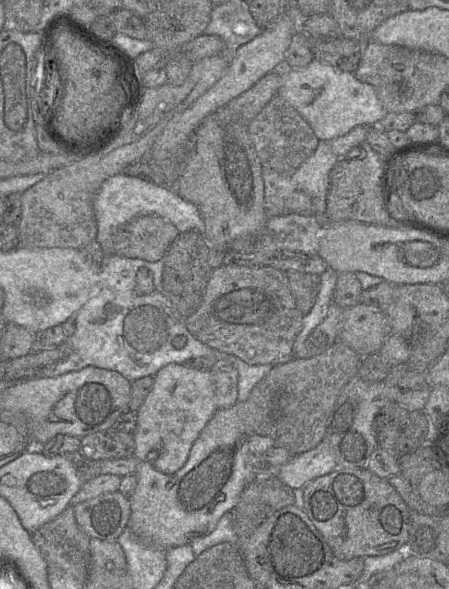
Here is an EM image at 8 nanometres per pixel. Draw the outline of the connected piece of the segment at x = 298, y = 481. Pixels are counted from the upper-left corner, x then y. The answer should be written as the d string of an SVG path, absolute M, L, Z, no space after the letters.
M324 439L313 449L295 455L281 467L277 477L292 489L302 489L311 480L336 470L335 457Z

